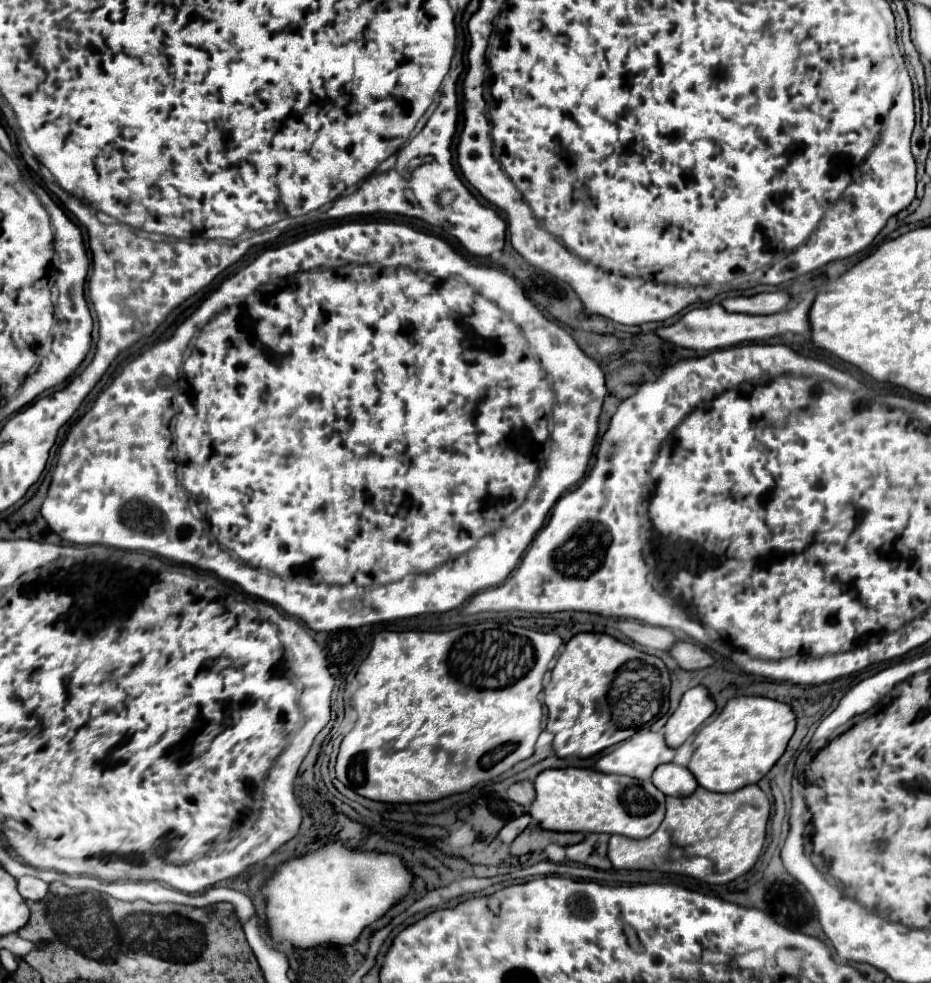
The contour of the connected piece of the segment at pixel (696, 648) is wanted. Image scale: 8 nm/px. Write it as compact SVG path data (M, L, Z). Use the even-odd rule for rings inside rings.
M677 642L669 652L683 670L701 670L715 664L713 654L693 642Z

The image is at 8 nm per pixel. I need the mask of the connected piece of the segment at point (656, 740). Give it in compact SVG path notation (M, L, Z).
M637 732L609 754L603 754L595 770L647 780L659 764L673 762L673 756L675 750L665 744L661 732Z

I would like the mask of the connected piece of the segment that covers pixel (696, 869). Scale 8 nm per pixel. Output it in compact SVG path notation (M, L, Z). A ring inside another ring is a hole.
M757 784L725 794L709 792L699 786L695 794L687 798L667 796L665 808L665 820L647 840L611 836L609 860L615 870L669 872L708 884L727 884L755 866L765 844L771 814L769 800ZM708 859L715 862L715 868Z

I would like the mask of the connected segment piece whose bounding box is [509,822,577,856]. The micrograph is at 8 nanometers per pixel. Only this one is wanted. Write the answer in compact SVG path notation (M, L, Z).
M531 822L513 842L511 842L511 854L531 854L537 850L547 848L551 842L577 842L575 834L561 834L561 832L549 832L543 830L537 822Z

